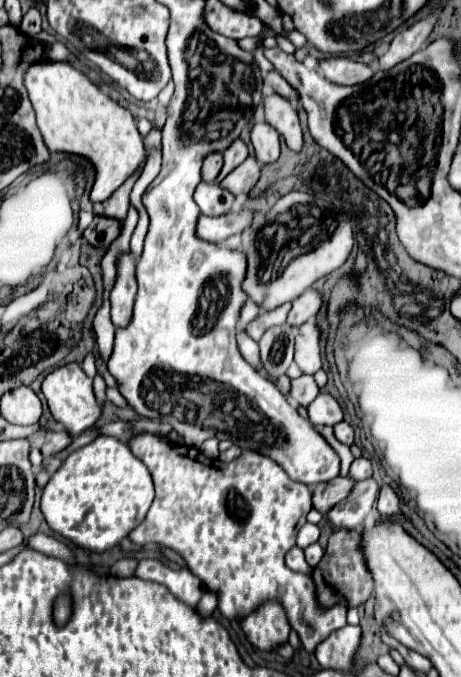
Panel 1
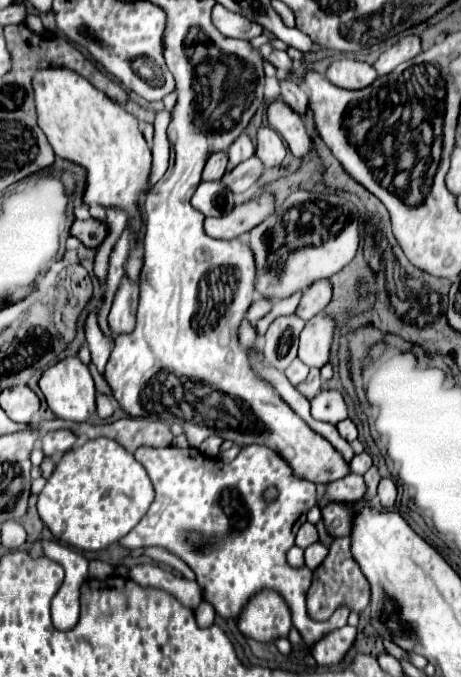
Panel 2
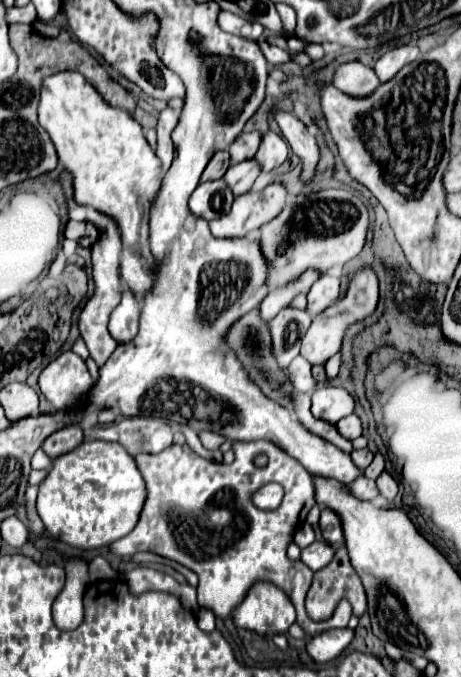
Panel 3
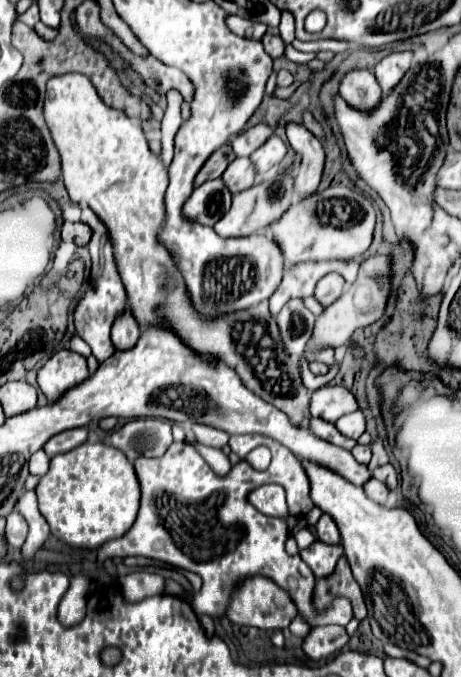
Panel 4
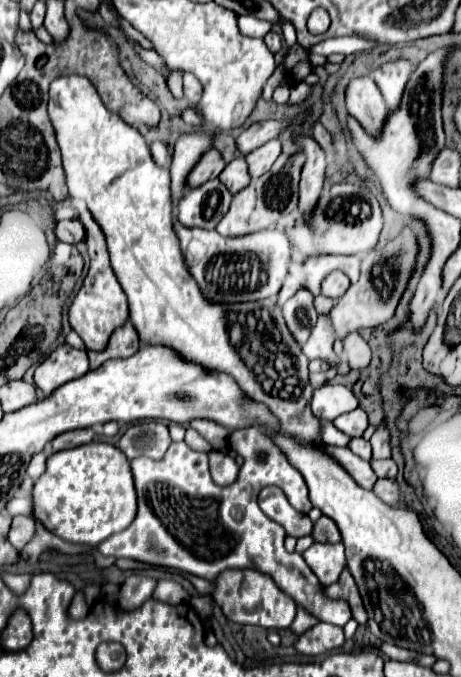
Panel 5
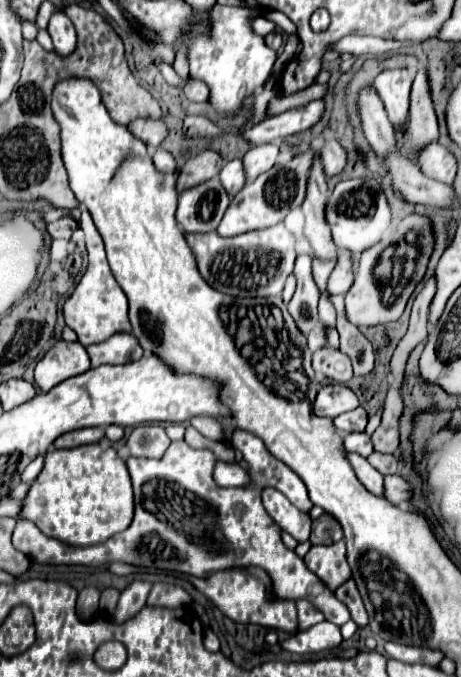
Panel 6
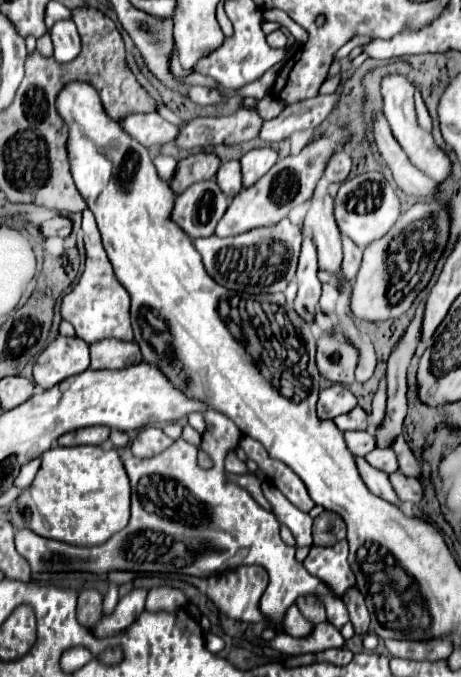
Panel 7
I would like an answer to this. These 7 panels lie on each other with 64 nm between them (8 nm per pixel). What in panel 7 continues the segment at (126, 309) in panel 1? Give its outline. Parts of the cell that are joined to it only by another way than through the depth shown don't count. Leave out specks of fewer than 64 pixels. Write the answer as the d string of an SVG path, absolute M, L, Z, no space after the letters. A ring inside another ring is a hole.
M116 338L96 342L90 345L90 368L100 370L100 368L126 368L132 364L142 362L142 352L136 342L122 342Z

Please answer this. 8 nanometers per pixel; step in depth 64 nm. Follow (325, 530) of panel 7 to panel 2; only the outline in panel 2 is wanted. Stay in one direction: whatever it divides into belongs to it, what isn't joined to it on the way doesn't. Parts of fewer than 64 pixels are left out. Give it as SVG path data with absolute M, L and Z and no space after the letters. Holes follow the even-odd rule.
M352 502L348 504L328 504L322 510L322 518L326 524L326 530L332 536L346 536L352 532L352 524L354 524L354 516L356 516L356 506Z

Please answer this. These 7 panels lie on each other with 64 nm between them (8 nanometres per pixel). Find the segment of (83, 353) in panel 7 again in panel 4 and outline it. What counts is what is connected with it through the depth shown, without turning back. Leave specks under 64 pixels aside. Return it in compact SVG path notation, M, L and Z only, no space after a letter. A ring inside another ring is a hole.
M60 350L40 368L38 386L48 400L56 402L70 388L88 380L88 376L90 372L88 372L84 356L72 350Z

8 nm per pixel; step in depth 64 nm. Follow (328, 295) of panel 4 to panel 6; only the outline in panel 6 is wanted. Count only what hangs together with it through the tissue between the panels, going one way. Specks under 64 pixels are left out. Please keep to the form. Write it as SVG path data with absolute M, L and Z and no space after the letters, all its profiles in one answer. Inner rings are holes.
M340 252L340 260L328 278L328 286L326 286L328 294L346 294L348 288L352 286L354 274L352 274L350 258L352 258L350 252Z

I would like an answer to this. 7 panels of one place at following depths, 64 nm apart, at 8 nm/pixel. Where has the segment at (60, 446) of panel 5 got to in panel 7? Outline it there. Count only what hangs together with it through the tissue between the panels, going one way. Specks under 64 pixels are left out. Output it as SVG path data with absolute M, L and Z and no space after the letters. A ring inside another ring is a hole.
M90 426L90 428L80 428L74 432L68 432L58 438L60 446L80 446L80 444L102 444L110 434L110 428L104 426Z

